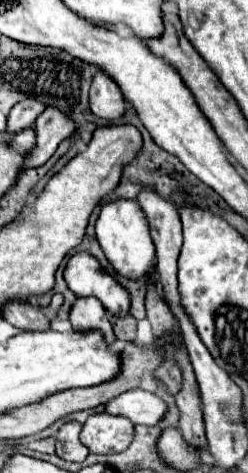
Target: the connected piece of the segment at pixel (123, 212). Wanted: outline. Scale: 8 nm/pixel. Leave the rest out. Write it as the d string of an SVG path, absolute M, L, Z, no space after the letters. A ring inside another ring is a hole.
M113 201L103 205L101 215L95 225L97 239L101 243L103 253L107 255L111 267L131 281L151 281L155 271L155 245L149 235L147 219L137 201Z

